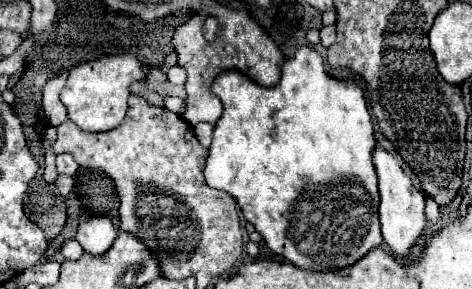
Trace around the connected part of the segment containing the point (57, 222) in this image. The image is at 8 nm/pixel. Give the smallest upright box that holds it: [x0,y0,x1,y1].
[24,178,66,240]

